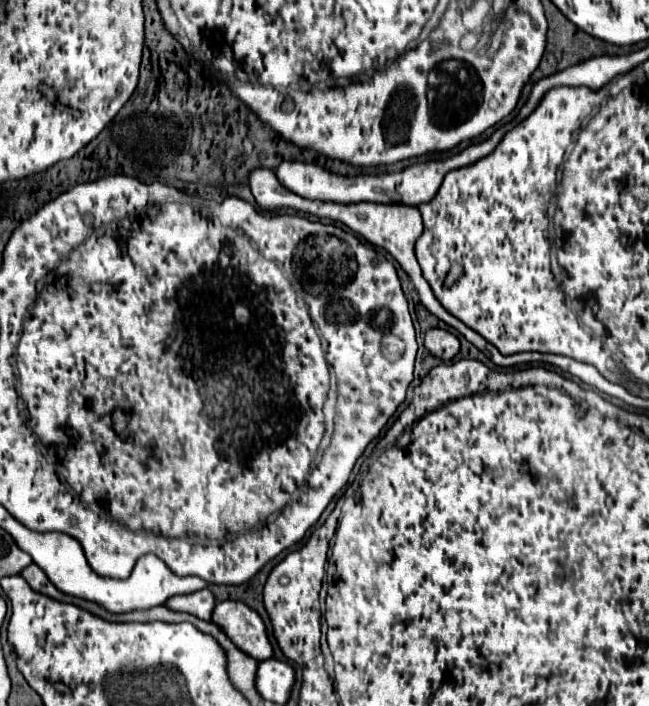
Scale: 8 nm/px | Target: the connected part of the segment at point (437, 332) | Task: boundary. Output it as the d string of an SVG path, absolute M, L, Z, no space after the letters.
M429 329L425 333L425 347L435 357L449 361L459 353L459 339L445 329Z

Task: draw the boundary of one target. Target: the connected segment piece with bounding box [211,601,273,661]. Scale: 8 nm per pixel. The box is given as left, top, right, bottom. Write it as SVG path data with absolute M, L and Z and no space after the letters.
M221 601L213 609L213 617L231 643L257 661L273 657L273 647L267 639L261 617L241 601Z

